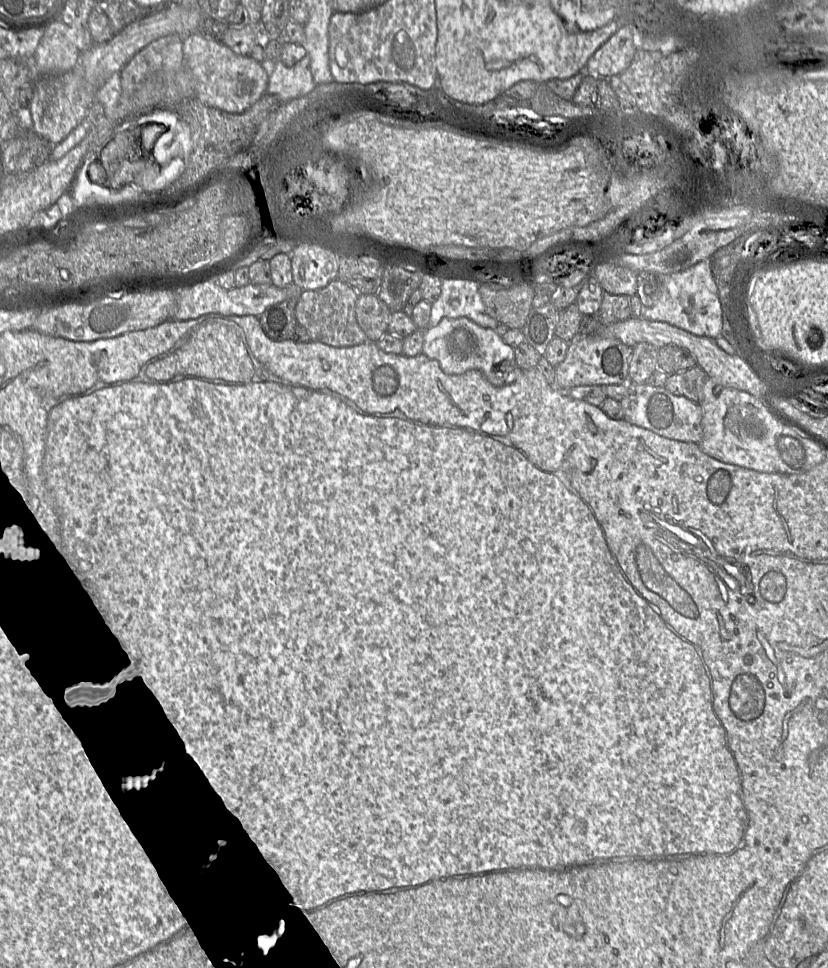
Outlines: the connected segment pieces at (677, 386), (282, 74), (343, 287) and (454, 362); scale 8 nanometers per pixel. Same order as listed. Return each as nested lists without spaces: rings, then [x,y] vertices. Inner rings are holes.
[[[695,365],[685,371],[668,375],[664,387],[674,395],[684,396],[698,403],[707,377],[706,372],[700,366]]]
[[[308,54],[292,67],[286,66],[280,58],[266,62],[269,63],[267,94],[287,102],[309,94],[316,87]]]
[[[339,279],[331,281],[322,289],[302,291],[296,305],[298,325],[308,330],[311,341],[334,347],[363,344],[368,339],[356,320],[355,306],[358,296],[354,288]]]
[[[466,317],[442,318],[437,325],[429,325],[424,330],[422,353],[430,359],[437,360],[446,374],[459,375],[468,370],[479,370],[495,387],[502,387],[514,382],[522,371],[516,363],[514,348],[505,343],[501,337],[501,331],[481,327]]]

